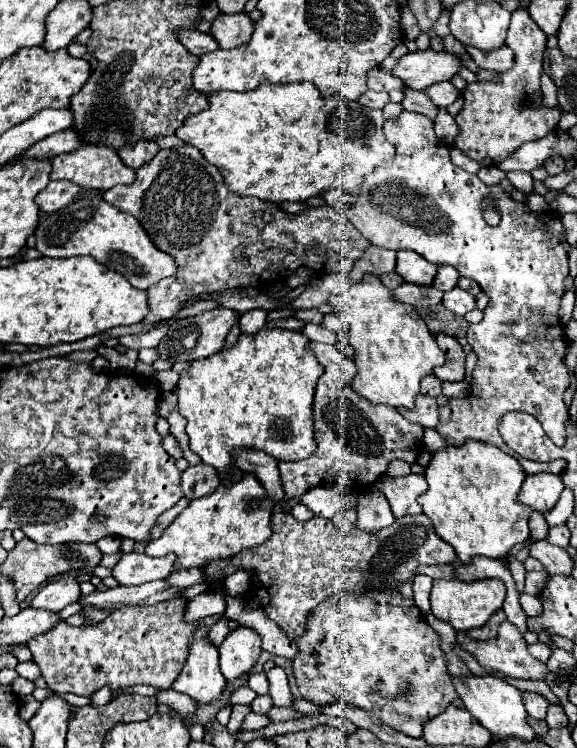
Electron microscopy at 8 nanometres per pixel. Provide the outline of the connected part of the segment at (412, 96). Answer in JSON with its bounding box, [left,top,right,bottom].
[403,90,437,120]

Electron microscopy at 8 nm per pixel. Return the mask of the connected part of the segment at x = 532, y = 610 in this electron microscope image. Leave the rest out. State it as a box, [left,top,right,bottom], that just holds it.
[520,594,542,617]

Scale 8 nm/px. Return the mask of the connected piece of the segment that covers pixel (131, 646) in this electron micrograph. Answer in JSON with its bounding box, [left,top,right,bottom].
[27,598,219,696]

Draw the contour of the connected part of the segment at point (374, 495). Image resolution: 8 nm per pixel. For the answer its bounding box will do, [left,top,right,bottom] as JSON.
[355,488,395,532]

